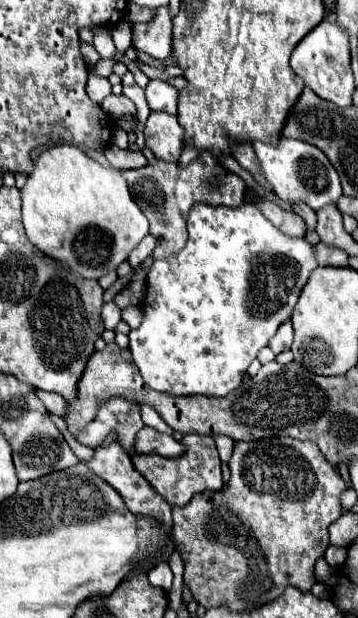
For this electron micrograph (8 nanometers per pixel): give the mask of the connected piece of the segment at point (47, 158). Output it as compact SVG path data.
M53 146L45 150L35 160L35 170L31 172L27 184L21 190L23 196L23 226L27 238L45 256L67 264L75 274L83 278L95 278L117 270L121 262L127 260L129 252L149 234L149 222L139 206L133 202L127 182L119 170L103 168L99 162L85 156L75 146Z

